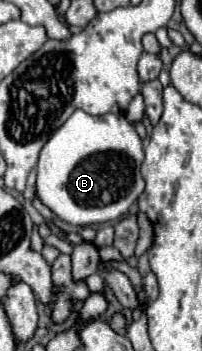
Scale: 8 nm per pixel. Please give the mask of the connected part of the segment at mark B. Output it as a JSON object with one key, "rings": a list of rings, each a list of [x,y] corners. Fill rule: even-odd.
{"rings":[[[81,109],[73,111],[73,115],[49,137],[45,143],[39,163],[37,163],[37,195],[39,199],[65,223],[85,227],[107,221],[117,221],[123,217],[137,197],[143,193],[145,181],[139,173],[143,163],[143,143],[133,129],[133,125],[121,113],[107,113],[101,117],[93,117]]]}

